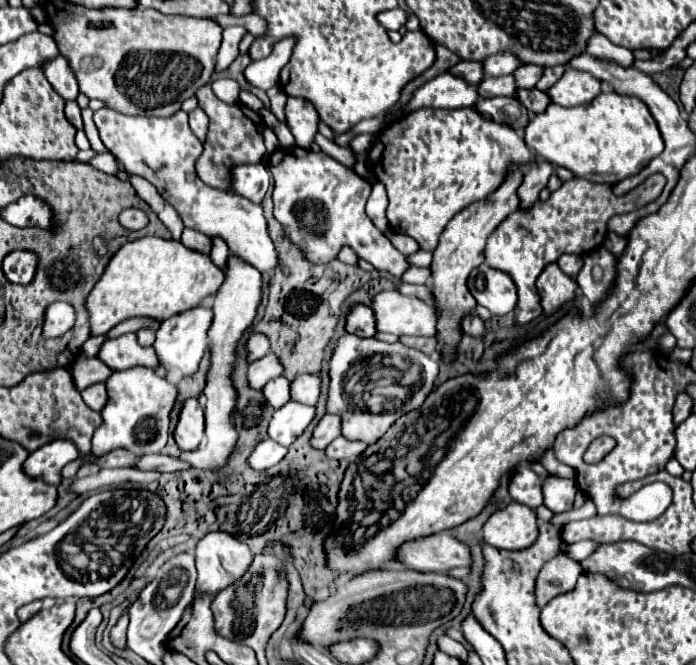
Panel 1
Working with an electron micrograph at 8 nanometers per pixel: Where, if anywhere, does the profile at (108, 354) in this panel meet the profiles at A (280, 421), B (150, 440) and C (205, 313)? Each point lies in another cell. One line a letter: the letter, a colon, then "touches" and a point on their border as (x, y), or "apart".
A: apart
B: touches (138, 365)
C: touches (157, 356)

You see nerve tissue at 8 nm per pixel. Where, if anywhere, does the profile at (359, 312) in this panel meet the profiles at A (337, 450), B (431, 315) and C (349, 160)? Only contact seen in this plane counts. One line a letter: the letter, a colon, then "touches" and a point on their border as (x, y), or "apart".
A: apart
B: touches (374, 318)
C: apart

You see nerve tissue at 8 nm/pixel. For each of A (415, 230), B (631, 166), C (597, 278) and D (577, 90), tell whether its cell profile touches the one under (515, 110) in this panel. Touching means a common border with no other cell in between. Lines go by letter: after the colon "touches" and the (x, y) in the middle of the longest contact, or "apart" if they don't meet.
A: touches (493, 119)
B: touches (528, 123)
C: apart
D: apart

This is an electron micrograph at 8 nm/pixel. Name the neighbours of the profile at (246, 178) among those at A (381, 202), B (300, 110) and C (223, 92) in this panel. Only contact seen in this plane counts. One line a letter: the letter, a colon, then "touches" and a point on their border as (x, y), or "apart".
A: apart
B: apart
C: apart

